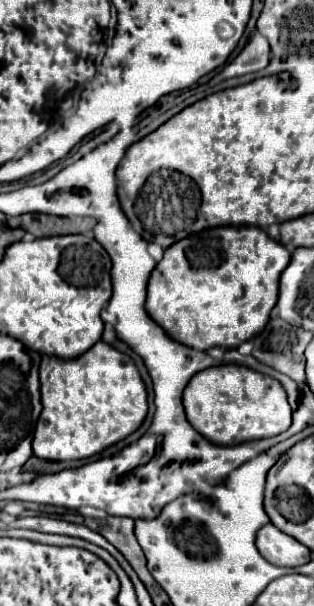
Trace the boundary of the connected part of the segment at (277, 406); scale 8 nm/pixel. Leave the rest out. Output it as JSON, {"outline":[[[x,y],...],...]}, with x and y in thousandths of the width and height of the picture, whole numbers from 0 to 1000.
{"outline":[[[752,601],[662,607],[611,620],[586,644],[580,667],[611,706],[688,736],[866,723],[911,713],[930,700],[930,677],[892,630]]]}

